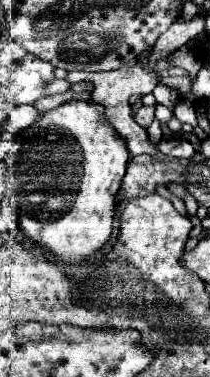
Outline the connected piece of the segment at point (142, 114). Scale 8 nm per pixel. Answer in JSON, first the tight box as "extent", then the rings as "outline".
{"extent":[135,106,155,128],"outline":[[[141,106],[135,114],[135,122],[143,128],[149,128],[149,124],[155,120],[155,106]]]}

